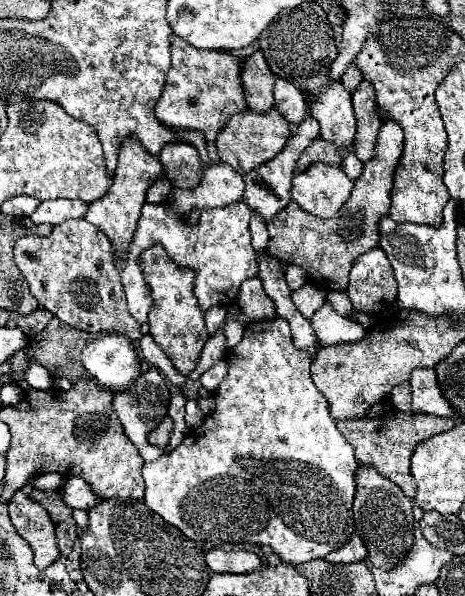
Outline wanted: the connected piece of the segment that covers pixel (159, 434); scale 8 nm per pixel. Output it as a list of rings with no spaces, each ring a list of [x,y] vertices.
[[[167,416],[151,434],[149,434],[149,442],[153,444],[153,446],[165,446],[167,442],[169,442],[169,434],[171,434],[171,430],[173,430],[173,420]]]

